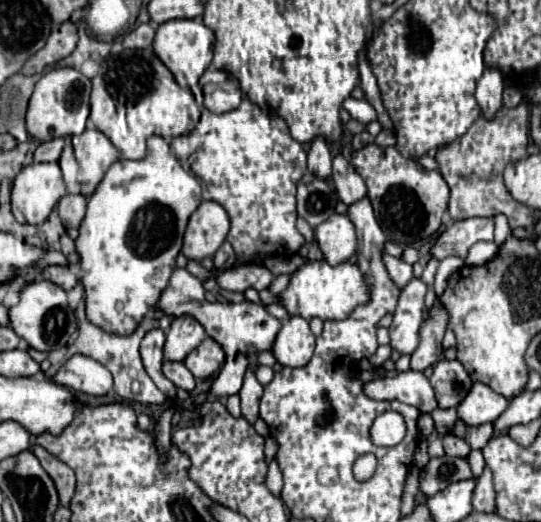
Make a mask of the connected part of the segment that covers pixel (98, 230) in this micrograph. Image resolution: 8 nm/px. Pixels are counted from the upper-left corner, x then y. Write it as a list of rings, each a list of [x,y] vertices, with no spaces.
[[[160,135],[148,139],[148,155],[144,159],[118,159],[110,165],[104,179],[88,199],[88,209],[78,227],[76,239],[76,253],[82,269],[80,281],[86,293],[86,317],[92,325],[112,335],[132,335],[150,309],[158,307],[160,295],[168,287],[170,275],[176,269],[176,257],[182,249],[188,219],[200,205],[198,195],[202,195],[200,183],[192,173],[182,169],[168,141]]]

